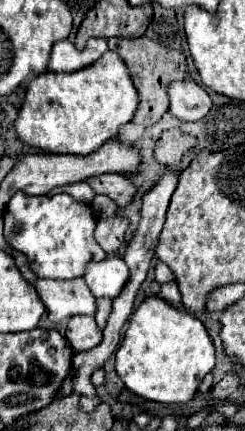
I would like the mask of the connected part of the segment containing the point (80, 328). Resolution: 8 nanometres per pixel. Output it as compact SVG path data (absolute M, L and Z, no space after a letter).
M73 316L67 324L65 336L69 338L75 352L91 350L93 346L101 344L101 340L103 340L103 332L99 330L95 316L93 318L91 316Z

